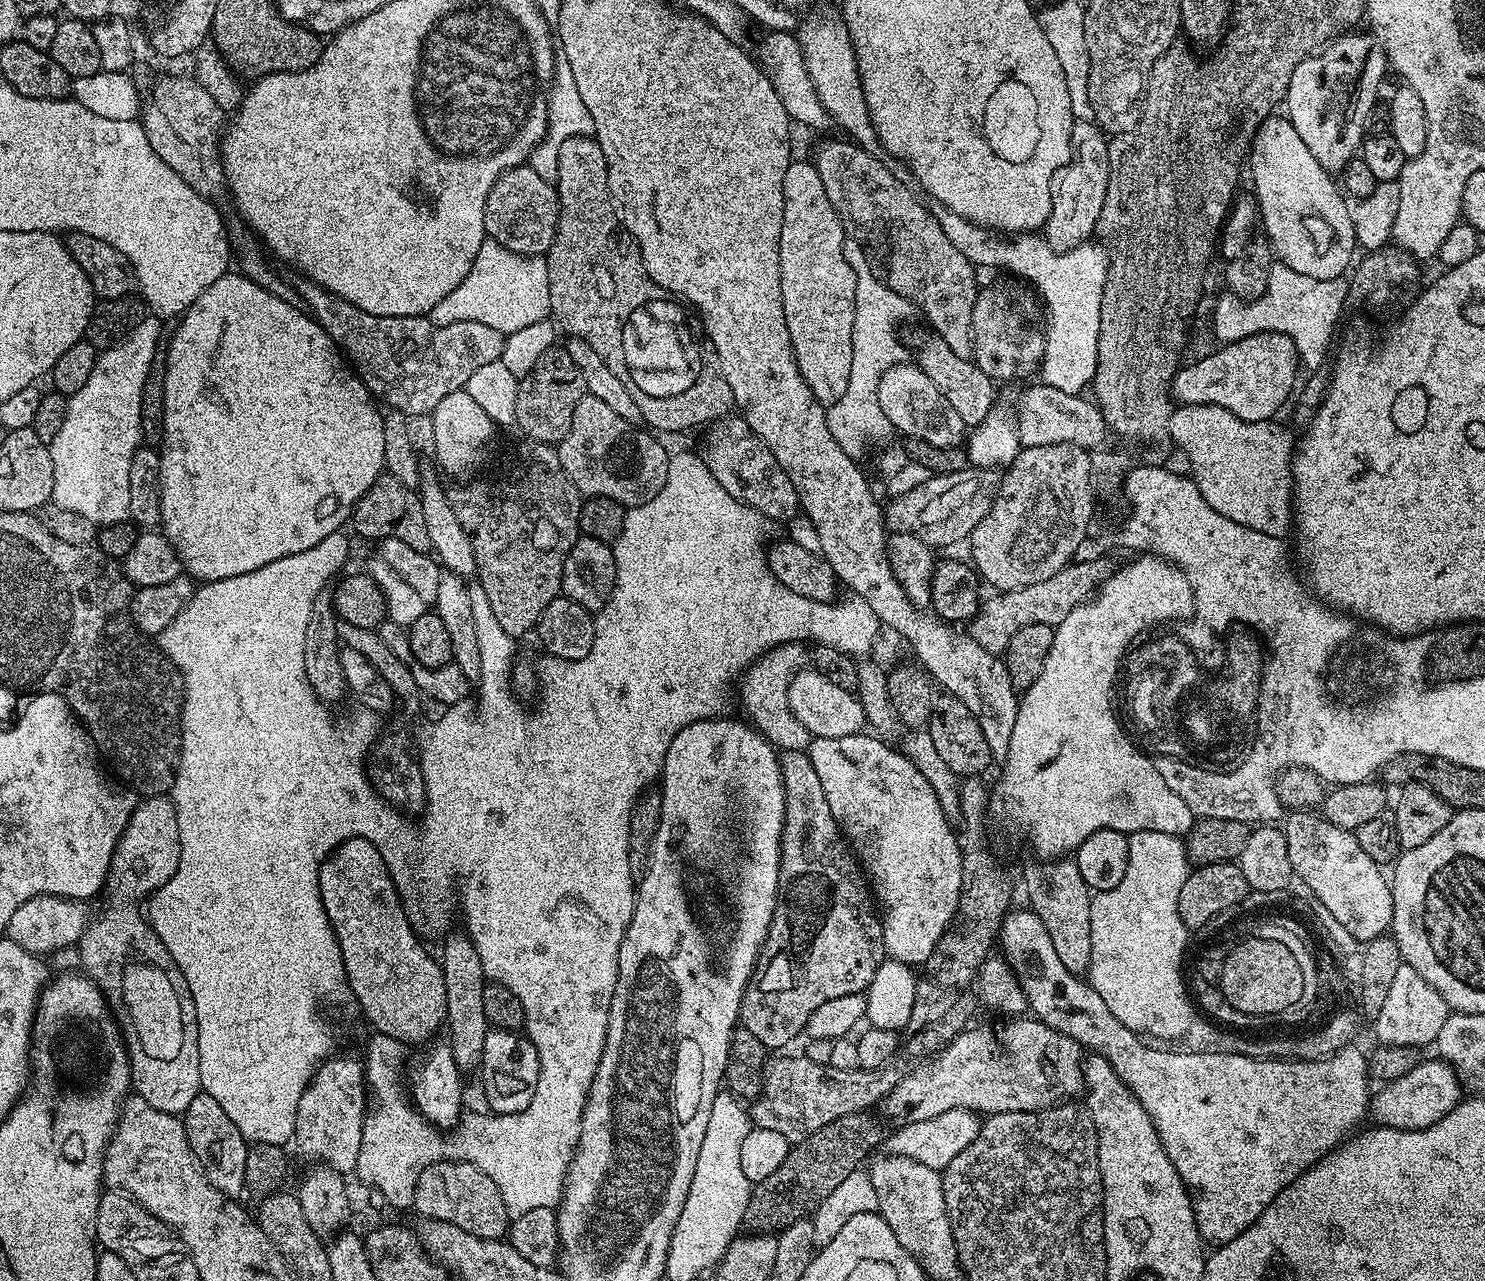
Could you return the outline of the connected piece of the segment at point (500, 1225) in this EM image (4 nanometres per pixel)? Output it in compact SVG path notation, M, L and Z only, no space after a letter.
M464 1160L435 1163L422 1170L414 1190L412 1208L420 1211L424 1220L448 1222L480 1240L499 1240L510 1227L510 1217L506 1202L502 1202L498 1181Z

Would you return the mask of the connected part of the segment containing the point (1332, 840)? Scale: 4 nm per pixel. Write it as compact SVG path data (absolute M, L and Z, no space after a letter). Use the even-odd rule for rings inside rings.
M1294 810L1285 817L1282 826L1284 837L1287 840L1290 864L1293 875L1296 875L1308 885L1315 897L1326 906L1349 934L1360 944L1368 943L1374 938L1383 935L1392 925L1393 896L1392 888L1387 875L1366 850L1359 846L1355 833L1351 829L1334 826L1323 815L1310 810Z

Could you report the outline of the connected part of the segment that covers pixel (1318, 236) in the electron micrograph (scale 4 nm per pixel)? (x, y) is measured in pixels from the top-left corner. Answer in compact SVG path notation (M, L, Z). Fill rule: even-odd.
M1280 114L1269 116L1256 129L1250 145L1250 164L1251 160L1258 220L1264 223L1263 235L1273 253L1298 274L1343 277L1343 272L1353 267L1352 255L1358 252L1358 245L1352 208L1337 181L1332 181L1333 173L1318 166L1318 158L1310 154L1298 130Z

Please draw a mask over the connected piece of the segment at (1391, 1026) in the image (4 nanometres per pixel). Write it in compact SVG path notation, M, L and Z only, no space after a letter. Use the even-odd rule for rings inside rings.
M1400 963L1386 997L1382 1002L1382 1010L1374 1018L1376 1024L1377 1041L1380 1044L1393 1044L1394 1046L1410 1046L1411 1048L1423 1049L1424 1044L1435 1045L1442 1026L1445 1025L1450 1009L1446 998L1414 970L1414 966Z

